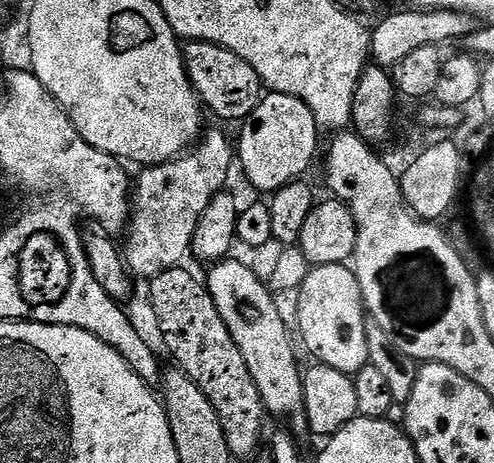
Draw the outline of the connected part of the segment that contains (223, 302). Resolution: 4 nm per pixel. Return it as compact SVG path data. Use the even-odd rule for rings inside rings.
M234 257L212 264L208 268L207 286L215 301L215 309L219 309L219 317L223 317L223 325L231 333L235 345L239 345L239 353L243 353L243 361L247 361L247 369L251 373L251 381L255 381L255 389L259 389L259 397L263 401L266 412L277 419L286 419L288 430L294 436L300 437L309 431L309 422L305 416L303 401L303 367L297 364L297 351L293 348L291 328L279 317L279 309L273 300L274 292L245 263L240 263Z

